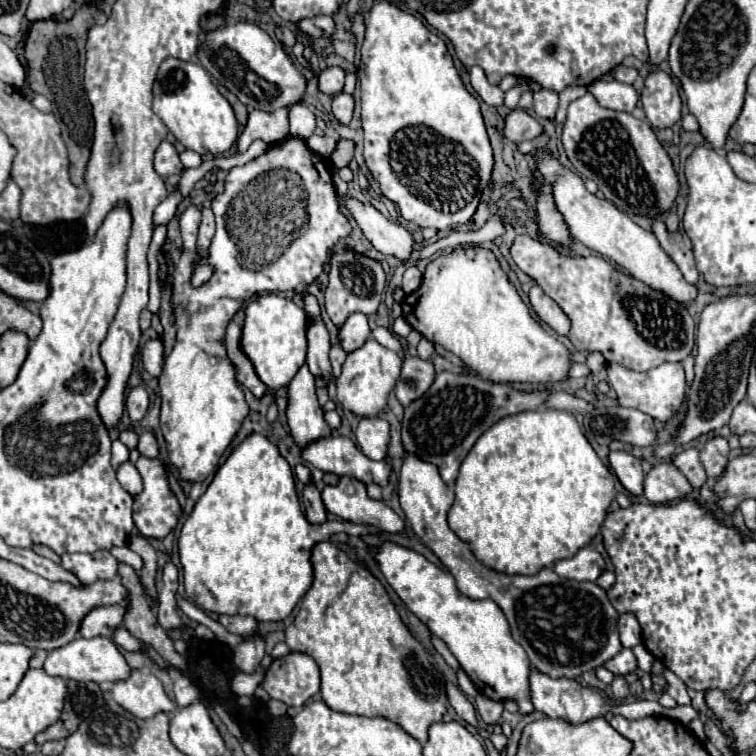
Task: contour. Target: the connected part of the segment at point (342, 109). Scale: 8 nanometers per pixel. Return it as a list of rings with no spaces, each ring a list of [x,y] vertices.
[[[341,92],[333,98],[333,116],[343,124],[349,126],[351,118],[353,118],[353,96]]]

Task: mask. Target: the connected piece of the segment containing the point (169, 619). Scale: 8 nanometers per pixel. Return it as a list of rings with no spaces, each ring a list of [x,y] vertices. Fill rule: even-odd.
[[[172,562],[163,567],[163,584],[159,586],[159,604],[157,604],[157,620],[165,630],[181,630],[183,620],[177,612],[175,592],[178,588],[178,568]]]

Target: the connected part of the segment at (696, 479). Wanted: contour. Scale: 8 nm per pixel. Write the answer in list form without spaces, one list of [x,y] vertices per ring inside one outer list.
[[[687,448],[687,450],[679,452],[677,456],[671,458],[671,464],[679,468],[679,472],[689,480],[689,484],[693,488],[701,488],[707,482],[705,470],[703,470],[703,466],[699,462],[697,448]]]

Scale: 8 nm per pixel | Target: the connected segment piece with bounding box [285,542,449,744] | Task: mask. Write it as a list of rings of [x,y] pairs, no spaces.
[[[319,542],[311,552],[313,584],[301,600],[299,614],[285,630],[285,642],[293,652],[309,654],[321,668],[321,696],[323,702],[345,714],[383,716],[397,722],[405,732],[421,744],[427,740],[427,728],[439,722],[447,712],[447,690],[443,672],[431,662],[427,648],[411,634],[409,626],[401,620],[395,604],[385,592],[383,584],[363,566],[353,562],[341,548],[331,542]]]

